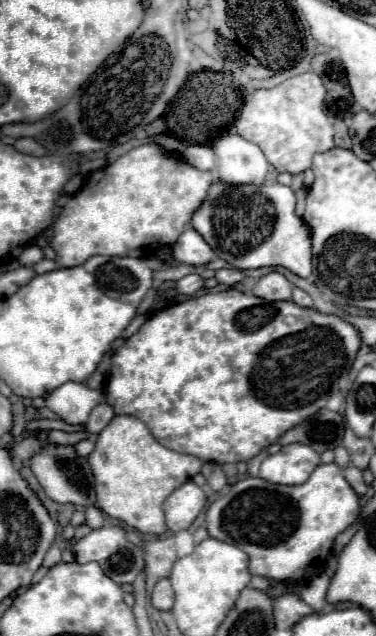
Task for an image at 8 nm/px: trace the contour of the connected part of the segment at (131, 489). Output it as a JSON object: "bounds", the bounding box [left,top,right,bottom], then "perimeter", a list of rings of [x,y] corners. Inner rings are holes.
{"bounds":[89,415,203,535],"perimeter":[[[115,415],[113,421],[99,433],[95,451],[89,455],[95,473],[99,509],[111,519],[137,529],[143,535],[163,535],[165,515],[163,503],[185,481],[199,473],[203,461],[193,455],[181,455],[157,443],[143,421],[129,415]]]}

